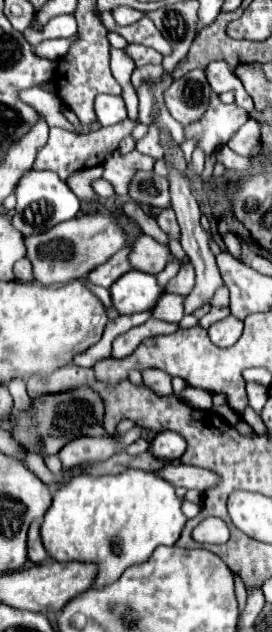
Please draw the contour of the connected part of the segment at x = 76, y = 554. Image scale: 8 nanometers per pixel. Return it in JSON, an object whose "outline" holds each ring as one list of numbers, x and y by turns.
{"outline":[[126,470,118,476,76,476,70,484,64,488,58,488,54,492,52,504,48,512,44,514,44,522,40,526,42,544,48,552,48,556,56,562,92,562,98,566,94,586,102,588,106,584,112,584,128,566,140,564,148,560,156,546,174,546,180,538,180,532,186,524,186,516,180,510,180,498,172,490,172,486,166,480,160,480,154,472,144,470]]}

